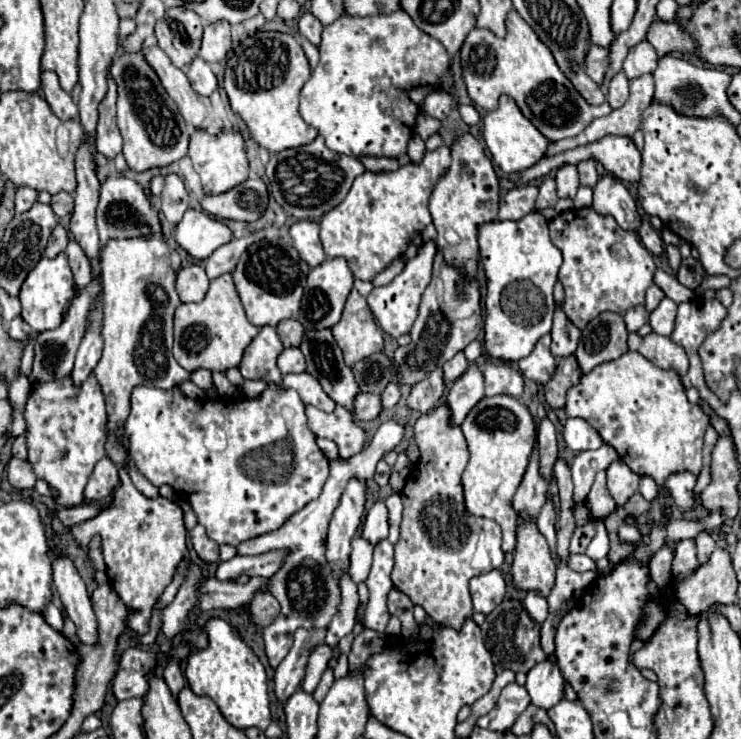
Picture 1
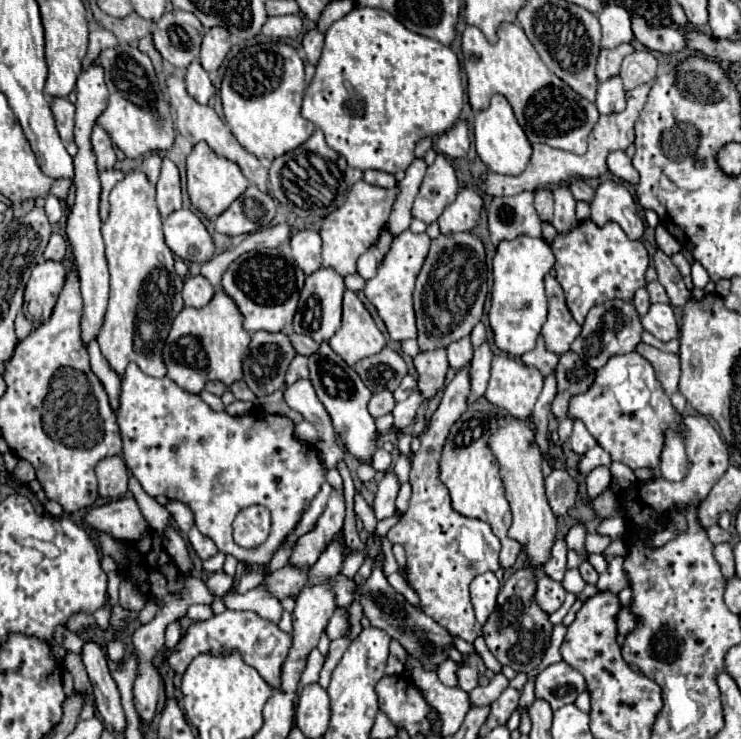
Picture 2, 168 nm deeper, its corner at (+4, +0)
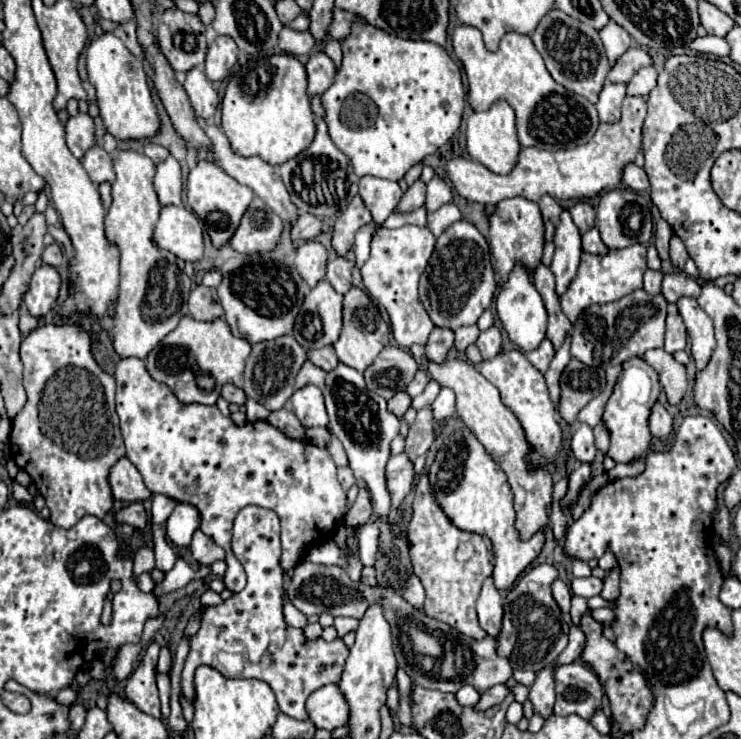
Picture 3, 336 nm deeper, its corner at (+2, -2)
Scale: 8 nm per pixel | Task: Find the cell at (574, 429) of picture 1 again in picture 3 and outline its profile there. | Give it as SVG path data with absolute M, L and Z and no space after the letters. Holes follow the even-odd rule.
M580 424L572 436L572 452L576 460L580 462L592 462L596 456L596 446L594 446L594 434L588 424Z

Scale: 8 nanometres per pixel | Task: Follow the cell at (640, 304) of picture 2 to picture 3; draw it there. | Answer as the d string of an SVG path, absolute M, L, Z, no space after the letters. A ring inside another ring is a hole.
M646 270L644 274L644 292L648 294L660 294L660 282L662 282L662 270Z

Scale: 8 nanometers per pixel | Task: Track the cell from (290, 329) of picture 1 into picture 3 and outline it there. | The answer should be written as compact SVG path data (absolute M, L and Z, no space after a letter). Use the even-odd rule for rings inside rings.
M324 346L320 350L308 350L308 360L314 362L318 368L322 370L332 370L336 364L338 364L338 358L336 358L336 352L332 346Z

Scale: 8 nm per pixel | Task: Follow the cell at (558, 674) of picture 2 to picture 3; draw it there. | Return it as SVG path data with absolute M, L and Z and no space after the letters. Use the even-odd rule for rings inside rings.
M572 662L556 670L556 704L554 714L578 714L586 720L600 706L602 688L598 678L582 664Z

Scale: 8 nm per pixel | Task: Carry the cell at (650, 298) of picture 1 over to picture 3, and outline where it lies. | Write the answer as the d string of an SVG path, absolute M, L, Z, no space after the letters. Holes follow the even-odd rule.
M684 272L678 274L666 274L664 282L662 282L662 294L668 302L676 302L680 296L692 296L698 298L700 296L700 282L686 276Z

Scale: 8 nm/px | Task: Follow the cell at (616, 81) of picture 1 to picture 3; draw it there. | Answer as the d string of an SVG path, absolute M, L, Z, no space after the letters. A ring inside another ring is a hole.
M612 82L604 84L604 88L600 92L600 100L596 104L598 116L602 122L618 122L620 120L620 108L622 108L624 96L626 96L624 84L612 84Z

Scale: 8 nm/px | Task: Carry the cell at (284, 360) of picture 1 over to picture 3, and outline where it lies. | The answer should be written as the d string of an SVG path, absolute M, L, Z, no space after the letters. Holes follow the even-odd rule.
M306 360L304 366L300 368L300 372L296 374L294 388L302 388L302 386L308 386L308 384L314 384L314 386L322 388L324 386L324 378L326 378L326 372L320 370L318 366L314 366L310 360Z

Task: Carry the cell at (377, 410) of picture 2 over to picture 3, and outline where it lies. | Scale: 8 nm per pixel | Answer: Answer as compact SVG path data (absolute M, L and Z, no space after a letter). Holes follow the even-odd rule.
M406 392L394 394L394 396L388 400L388 410L390 410L394 416L402 418L404 412L410 408L410 402L412 402L412 398L410 398Z

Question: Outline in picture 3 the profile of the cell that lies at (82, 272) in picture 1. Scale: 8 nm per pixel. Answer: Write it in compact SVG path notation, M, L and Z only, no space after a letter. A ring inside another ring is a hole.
M44 324L36 330L32 330L24 340L22 340L22 346L20 346L20 358L22 358L22 364L24 364L24 390L26 390L26 404L24 408L20 410L20 414L16 414L16 418L12 420L12 432L10 432L10 452L12 452L12 458L14 462L18 464L18 468L26 470L30 476L32 476L32 482L36 484L38 492L44 496L46 500L46 506L50 508L50 522L58 528L70 528L74 526L80 518L92 514L92 516L98 516L102 518L110 508L112 508L112 492L110 492L110 486L108 486L108 470L110 466L120 460L126 452L124 448L124 442L122 442L122 434L120 434L120 426L118 426L118 414L114 410L114 378L110 374L106 374L94 360L92 352L90 352L90 336L88 332L80 326L80 324Z

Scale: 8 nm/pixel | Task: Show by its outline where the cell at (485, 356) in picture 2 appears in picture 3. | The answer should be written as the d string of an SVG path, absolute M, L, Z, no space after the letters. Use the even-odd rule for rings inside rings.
M492 326L486 332L480 332L476 346L478 346L478 350L480 350L480 354L482 354L484 360L492 360L500 352L500 346L502 346L500 330Z

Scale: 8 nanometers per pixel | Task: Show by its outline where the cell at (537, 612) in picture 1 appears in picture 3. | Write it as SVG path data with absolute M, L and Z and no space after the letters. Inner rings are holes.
M556 580L554 584L552 584L552 596L556 598L556 604L560 606L560 610L562 610L562 614L568 614L568 610L570 610L570 588L562 582L562 580Z

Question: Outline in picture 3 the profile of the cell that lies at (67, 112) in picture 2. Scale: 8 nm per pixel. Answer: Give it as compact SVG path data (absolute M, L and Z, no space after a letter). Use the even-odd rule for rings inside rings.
M78 112L76 116L68 118L68 122L66 122L66 144L76 158L82 158L86 154L86 150L96 144L94 120L88 114Z

